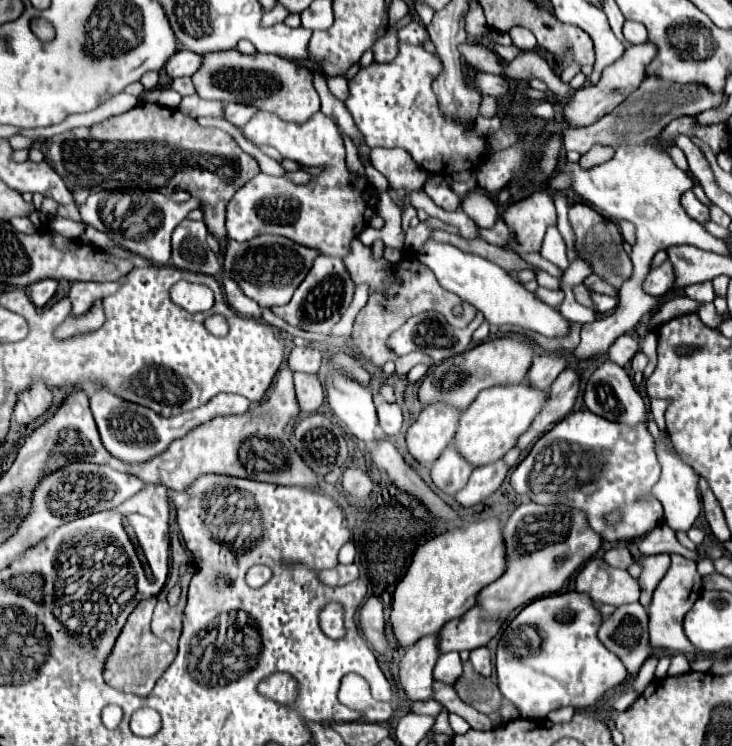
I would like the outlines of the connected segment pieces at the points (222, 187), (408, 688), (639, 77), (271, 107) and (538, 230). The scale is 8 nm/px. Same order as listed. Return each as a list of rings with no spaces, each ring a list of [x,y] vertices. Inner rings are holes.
[[[139,103],[127,113],[121,113],[117,117],[111,117],[107,121],[101,121],[93,127],[79,127],[61,135],[55,135],[47,139],[45,143],[37,143],[37,147],[43,151],[45,161],[63,177],[69,191],[73,193],[73,199],[77,205],[85,201],[85,197],[95,191],[97,183],[105,183],[107,177],[113,177],[113,181],[119,181],[121,187],[137,187],[145,191],[161,191],[163,195],[171,195],[171,191],[189,191],[191,197],[197,197],[201,201],[203,221],[209,229],[209,233],[221,243],[221,247],[227,245],[227,233],[225,233],[225,213],[227,203],[233,199],[237,189],[245,185],[251,177],[259,173],[257,161],[241,151],[231,135],[219,131],[219,129],[203,129],[195,119],[183,115],[177,109],[159,107],[157,103]]]
[[[439,635],[423,637],[405,651],[399,663],[399,683],[411,701],[431,697],[433,667],[439,655]]]
[[[651,41],[629,47],[611,67],[607,67],[603,71],[597,85],[587,85],[583,89],[577,89],[571,95],[571,99],[565,103],[565,111],[563,111],[565,119],[573,127],[587,127],[587,125],[593,125],[595,121],[599,121],[603,115],[611,113],[611,109],[615,109],[621,101],[625,101],[641,85],[641,81],[647,77],[649,61],[653,61],[655,55],[657,55],[657,45],[653,45]]]
[[[235,49],[205,53],[201,69],[193,75],[193,85],[203,99],[253,105],[255,109],[273,113],[283,121],[305,123],[319,111],[319,95],[313,87],[313,71],[305,65],[295,65],[293,61],[275,55],[243,55]]]
[[[535,191],[531,197],[507,207],[503,219],[513,235],[511,247],[517,253],[529,253],[541,249],[545,229],[557,225],[557,211],[545,191]]]

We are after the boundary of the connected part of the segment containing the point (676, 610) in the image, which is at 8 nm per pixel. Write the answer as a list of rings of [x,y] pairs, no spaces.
[[[671,555],[671,567],[665,577],[659,581],[653,591],[653,599],[649,603],[649,637],[653,649],[669,649],[677,653],[693,653],[695,647],[683,633],[683,617],[693,607],[697,597],[701,595],[701,575],[697,573],[697,565],[691,559],[681,555]]]

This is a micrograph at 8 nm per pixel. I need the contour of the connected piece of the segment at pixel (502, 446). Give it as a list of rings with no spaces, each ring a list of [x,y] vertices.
[[[527,381],[513,385],[497,385],[481,391],[461,415],[459,429],[455,435],[457,451],[475,467],[505,457],[505,453],[515,447],[517,437],[521,437],[521,433],[529,429],[537,413],[541,413],[541,409],[545,407],[547,391],[549,389],[533,389]]]

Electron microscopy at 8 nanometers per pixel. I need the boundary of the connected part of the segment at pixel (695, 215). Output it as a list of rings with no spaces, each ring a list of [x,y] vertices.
[[[687,191],[683,197],[681,197],[681,205],[685,209],[685,213],[691,217],[691,219],[697,219],[701,225],[705,225],[711,217],[709,217],[709,207],[705,207],[693,191]]]

